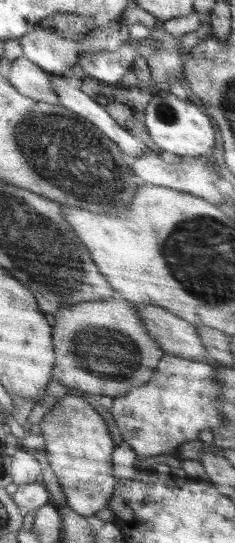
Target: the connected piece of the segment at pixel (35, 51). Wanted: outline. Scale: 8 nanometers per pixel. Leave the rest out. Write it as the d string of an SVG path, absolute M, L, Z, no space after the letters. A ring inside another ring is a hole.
M42 26L19 39L24 57L48 73L69 73L77 64L80 52L84 52L81 38L70 40Z

